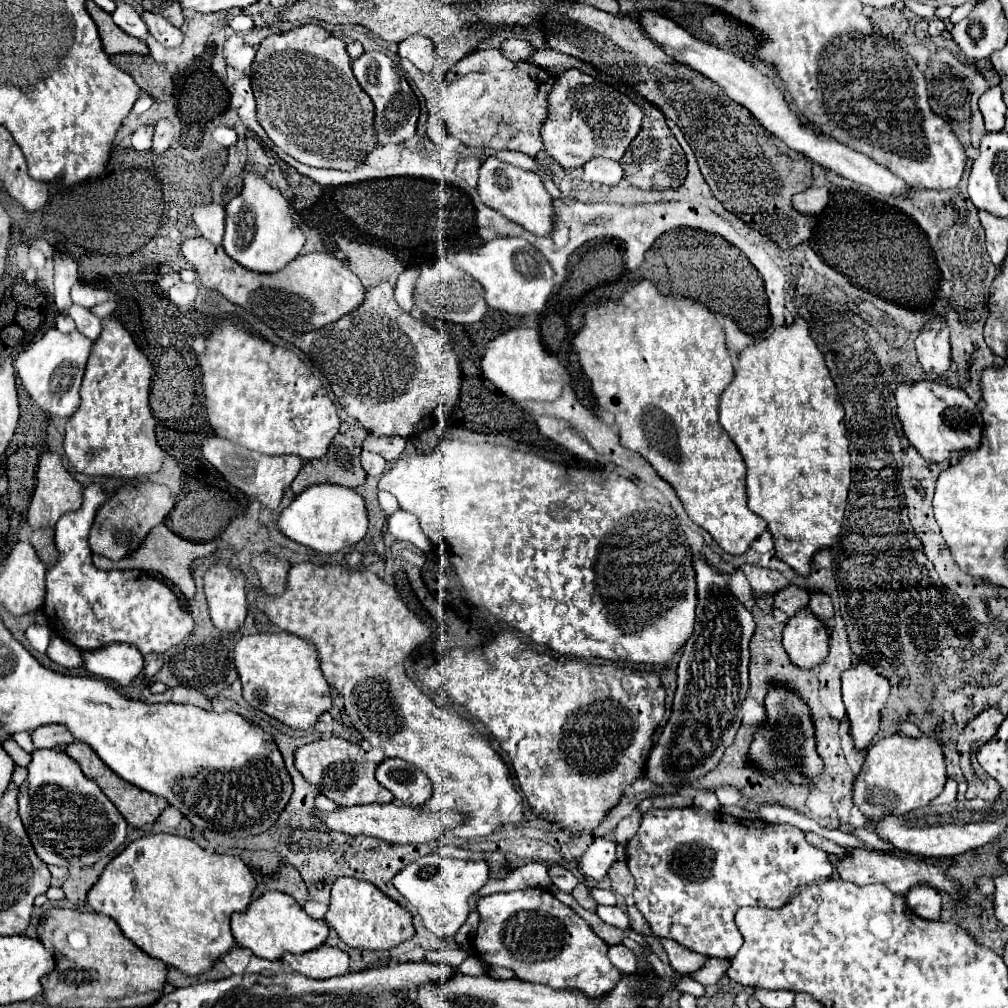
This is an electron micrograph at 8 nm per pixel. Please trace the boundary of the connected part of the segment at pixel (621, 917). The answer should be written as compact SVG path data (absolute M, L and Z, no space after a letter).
M598 906L598 908L596 908L596 914L600 916L602 922L616 926L616 928L620 928L620 930L632 930L630 918L628 918L624 912L620 912L620 910L624 910L624 908L620 908L620 906L616 906L616 908Z

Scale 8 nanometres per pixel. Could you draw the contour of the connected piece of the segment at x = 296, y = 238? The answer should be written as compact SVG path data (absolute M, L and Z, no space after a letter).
M246 172L242 192L226 204L226 234L224 234L224 250L226 254L252 272L278 272L286 264L290 264L304 246L304 234L292 222L290 214L286 214L288 200L280 194L280 190L272 188L262 176L254 172Z

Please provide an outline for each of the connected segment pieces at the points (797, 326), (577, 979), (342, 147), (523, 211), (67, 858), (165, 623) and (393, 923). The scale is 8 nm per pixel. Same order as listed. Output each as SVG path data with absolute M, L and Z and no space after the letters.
M798 318L792 326L776 328L768 340L750 344L748 348L744 348L740 352L736 376L734 376L732 384L724 390L724 394L720 398L720 424L730 434L730 438L738 446L740 454L744 456L744 462L746 462L746 468L748 468L748 508L768 522L768 532L774 538L776 556L782 562L786 562L796 574L808 578L812 556L822 548L834 546L838 542L838 538L840 538L844 510L846 510L846 498L848 498L848 488L850 488L850 482L852 482L852 462L850 462L850 448L848 448L848 438L846 438L846 428L844 428L844 408L842 408L842 404L838 400L836 386L834 386L834 382L830 378L830 372L828 372L828 368L824 364L824 356L820 354L820 350L816 348L814 340L810 338L808 324L802 318Z
M526 888L516 892L498 892L478 900L480 924L474 938L476 956L488 966L504 966L516 972L516 978L550 988L578 988L592 998L608 994L620 980L620 970L608 960L608 944L594 934L594 930L566 904L562 904L546 888Z
M316 24L264 38L252 62L260 126L282 152L306 166L356 170L376 148L374 104L352 74L350 62L346 44Z
M488 158L480 166L480 180L478 180L478 194L484 204L506 216L508 220L520 224L524 230L536 236L550 236L554 228L554 206L552 196L546 192L544 184L534 172L516 168L506 164L498 158Z
M36 750L28 766L28 780L20 786L20 818L42 862L84 868L114 852L126 838L128 822L106 794L82 774L62 750Z
M84 484L82 486L82 508L78 512L64 514L54 532L54 542L58 550L58 562L48 568L46 572L46 602L44 602L44 614L48 620L48 626L68 642L72 642L80 650L92 650L106 646L110 642L126 642L136 646L142 654L150 652L166 652L168 648L180 644L190 632L192 632L192 616L180 608L176 594L162 584L156 578L150 578L142 570L98 570L92 564L92 550L88 546L88 534L90 526L94 522L94 516L98 508L110 498L108 492L100 484Z
M338 878L332 884L332 900L326 922L336 930L342 942L356 950L390 950L414 936L412 914L384 896L384 892L370 882L360 882L356 878Z

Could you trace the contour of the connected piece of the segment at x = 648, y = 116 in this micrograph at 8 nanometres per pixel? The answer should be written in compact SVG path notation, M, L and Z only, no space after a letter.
M638 96L638 104L644 112L644 118L642 118L642 128L640 128L636 140L632 140L632 144L628 146L628 152L620 160L620 164L624 168L624 176L632 186L642 188L642 190L674 190L674 188L680 188L682 182L686 180L684 150L678 144L672 130L668 128L668 122L666 122L664 114L660 112L660 108L656 108L654 104L648 104L648 100L644 100L642 96Z

